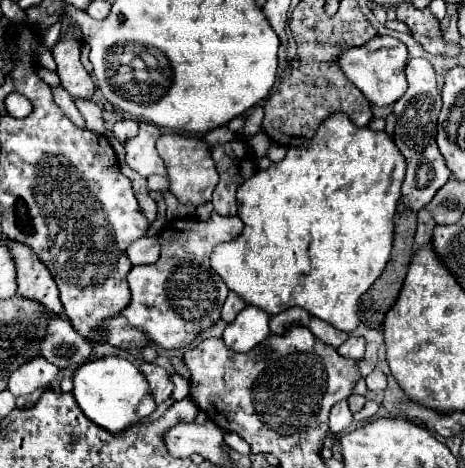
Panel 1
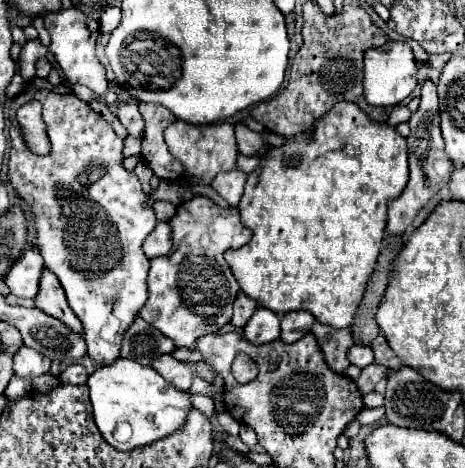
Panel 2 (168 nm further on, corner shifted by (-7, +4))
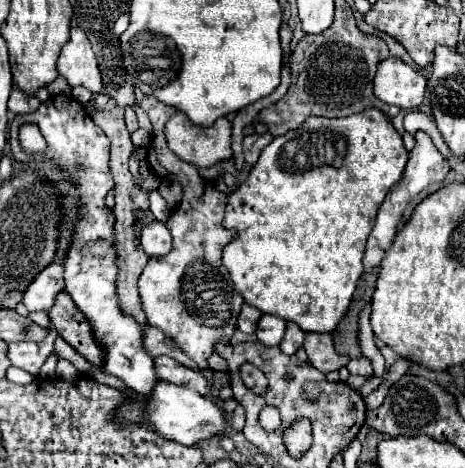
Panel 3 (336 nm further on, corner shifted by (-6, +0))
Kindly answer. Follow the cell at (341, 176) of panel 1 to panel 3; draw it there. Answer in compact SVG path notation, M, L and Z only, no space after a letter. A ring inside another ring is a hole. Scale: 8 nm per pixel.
M367 108L359 114L351 114L347 118L317 118L311 116L307 118L307 122L303 122L303 126L289 130L283 136L277 136L259 156L257 164L251 168L249 178L237 186L237 190L233 190L227 196L227 210L225 210L225 220L223 226L233 230L237 236L233 242L229 242L223 248L223 266L229 270L231 280L235 284L235 290L245 298L245 302L249 306L259 308L261 312L267 314L277 314L281 318L287 318L289 322L299 324L299 328L303 332L333 332L339 324L339 320L343 318L343 314L349 308L351 296L355 292L357 280L361 278L363 266L361 266L361 258L363 258L363 250L365 250L365 242L367 236L373 230L375 218L377 218L377 210L379 210L379 202L383 202L383 198L387 196L389 188L401 178L403 170L407 164L407 150L403 146L403 140L399 136L399 132L393 128L391 120L377 108Z

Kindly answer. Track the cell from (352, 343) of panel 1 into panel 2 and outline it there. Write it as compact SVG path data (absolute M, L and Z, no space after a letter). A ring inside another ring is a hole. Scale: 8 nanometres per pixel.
M352 346L350 350L348 350L348 360L354 364L354 366L358 366L358 368L366 368L368 364L372 364L374 362L374 354L372 354L372 350L370 350L370 346Z

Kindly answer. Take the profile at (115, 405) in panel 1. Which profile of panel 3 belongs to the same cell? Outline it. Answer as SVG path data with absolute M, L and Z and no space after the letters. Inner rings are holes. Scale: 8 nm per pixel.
M157 382L153 394L149 396L149 406L143 408L141 402L129 398L117 412L115 420L119 424L131 424L147 420L155 432L159 432L167 440L175 440L183 446L195 446L203 440L211 440L215 436L221 436L227 430L227 418L225 410L219 408L213 400L201 396L197 390L191 390L187 386L175 386L169 382Z

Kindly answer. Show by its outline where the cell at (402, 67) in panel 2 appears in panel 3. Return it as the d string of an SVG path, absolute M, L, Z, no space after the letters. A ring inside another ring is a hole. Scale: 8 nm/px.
M387 58L381 62L373 84L379 100L401 110L415 110L423 102L427 88L425 76L399 58Z

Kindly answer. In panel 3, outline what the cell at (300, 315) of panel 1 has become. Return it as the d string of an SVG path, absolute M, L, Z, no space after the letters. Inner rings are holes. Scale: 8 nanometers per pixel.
M289 322L287 324L287 332L285 332L283 342L281 342L279 348L285 354L295 354L303 346L303 338L305 338L305 332L299 326L295 326L295 322Z

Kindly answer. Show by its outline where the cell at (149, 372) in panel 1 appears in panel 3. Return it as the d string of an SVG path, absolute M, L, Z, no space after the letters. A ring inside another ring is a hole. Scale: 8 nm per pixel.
M159 356L155 358L155 370L159 374L159 378L177 384L177 386L191 386L201 394L207 394L207 378L201 372L195 372L191 368L181 366L179 362L175 362L171 356Z

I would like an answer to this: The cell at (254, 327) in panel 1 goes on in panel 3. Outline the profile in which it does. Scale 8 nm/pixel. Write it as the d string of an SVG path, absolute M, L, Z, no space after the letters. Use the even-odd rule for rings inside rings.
M263 314L259 320L255 336L265 346L279 346L281 338L285 334L285 328L287 328L287 320L279 318L275 314Z

